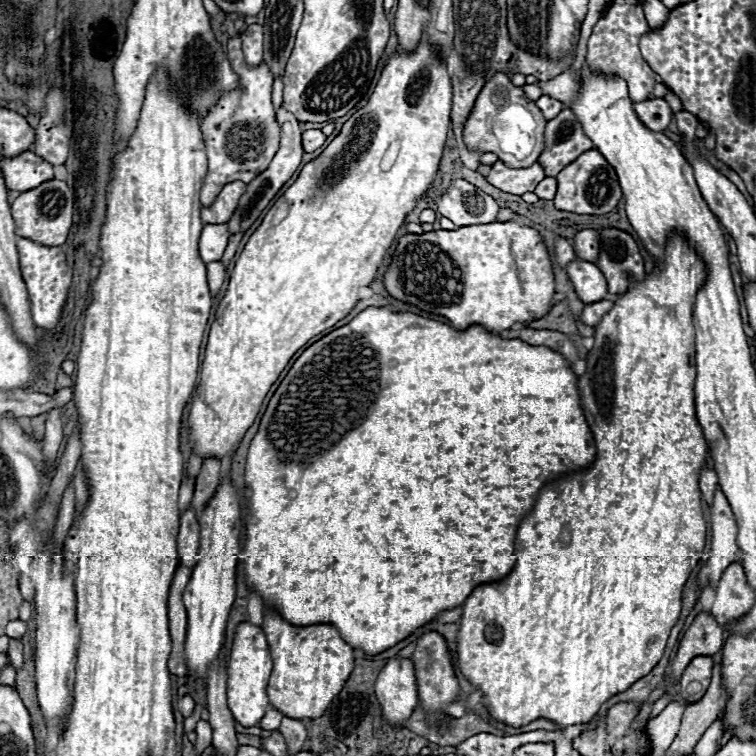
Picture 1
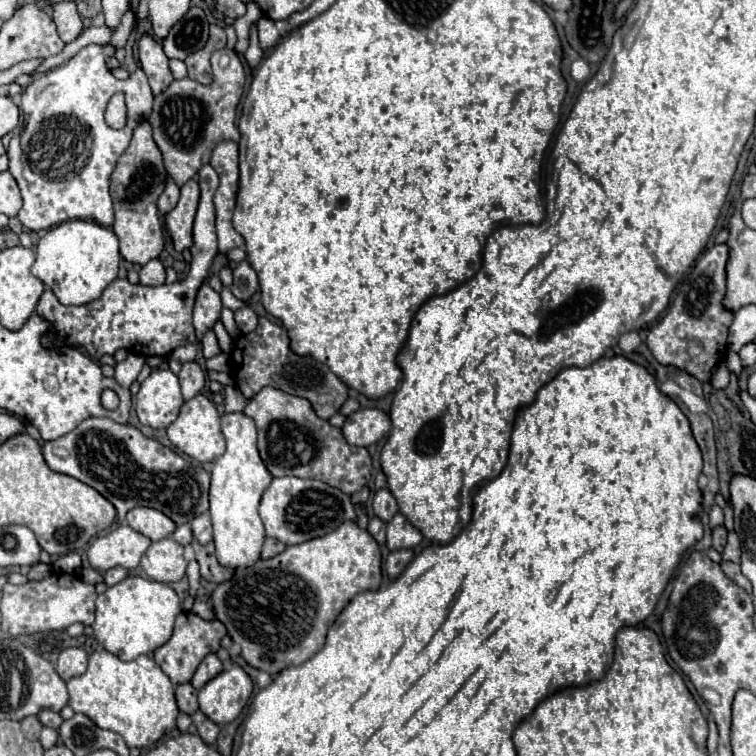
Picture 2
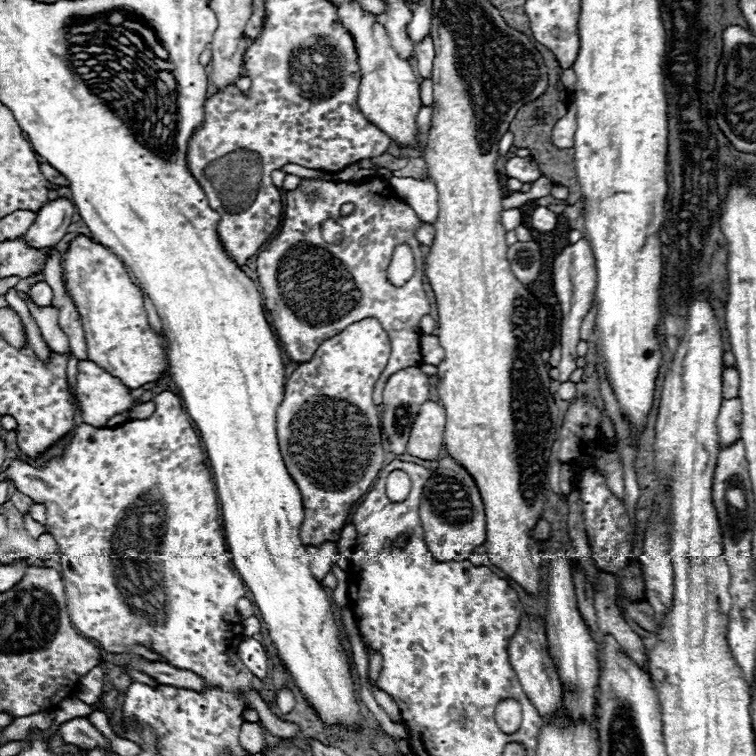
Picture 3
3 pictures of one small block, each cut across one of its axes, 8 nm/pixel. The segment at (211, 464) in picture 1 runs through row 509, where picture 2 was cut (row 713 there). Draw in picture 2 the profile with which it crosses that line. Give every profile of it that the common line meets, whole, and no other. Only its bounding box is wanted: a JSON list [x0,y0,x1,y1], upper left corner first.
[192,710,220,744]

